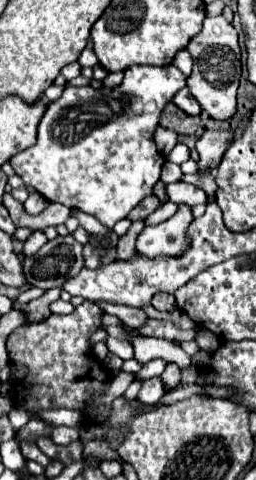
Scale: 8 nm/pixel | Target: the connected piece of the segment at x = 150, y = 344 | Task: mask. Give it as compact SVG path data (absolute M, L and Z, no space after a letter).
M137 330L131 332L133 338L133 348L135 348L135 358L139 362L149 362L153 358L163 358L167 362L175 362L179 368L185 368L191 364L191 358L183 352L181 346L173 346L165 338L147 338L139 334Z

